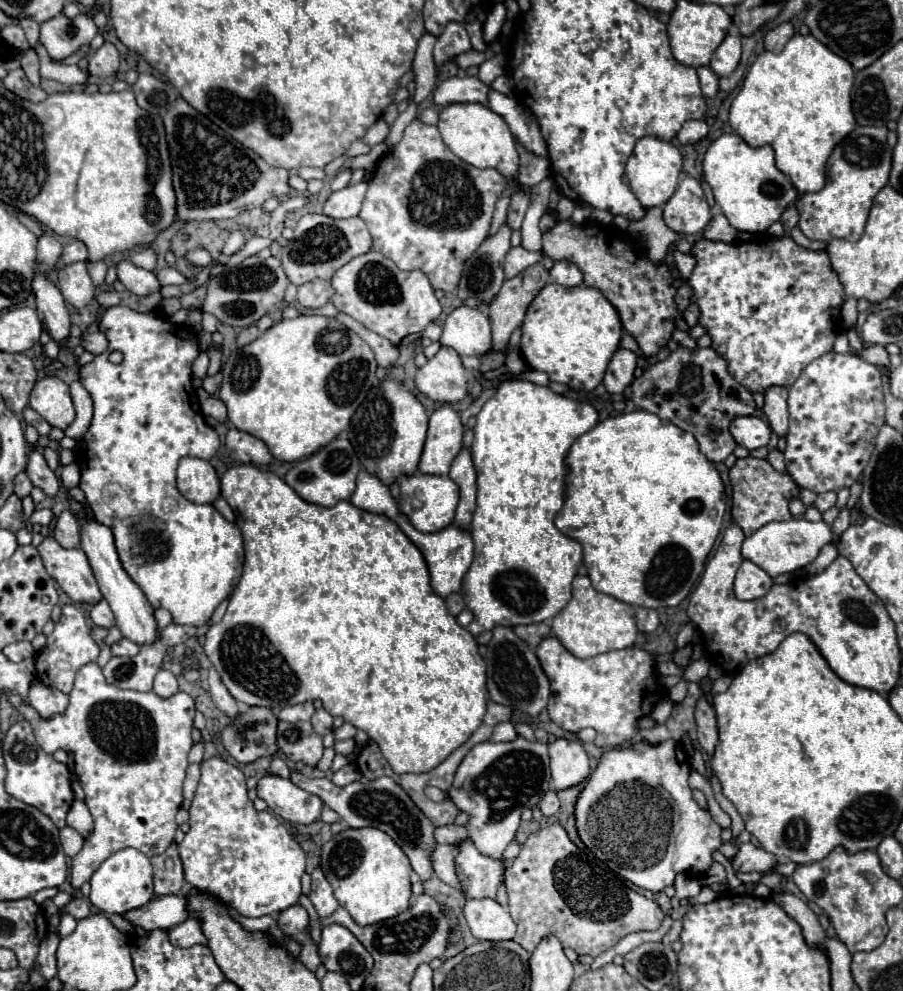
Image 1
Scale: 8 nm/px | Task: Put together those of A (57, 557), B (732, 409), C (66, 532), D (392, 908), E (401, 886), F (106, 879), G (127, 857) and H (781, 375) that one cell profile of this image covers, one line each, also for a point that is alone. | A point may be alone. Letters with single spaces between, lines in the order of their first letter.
A
B
C
D E
F G
H

